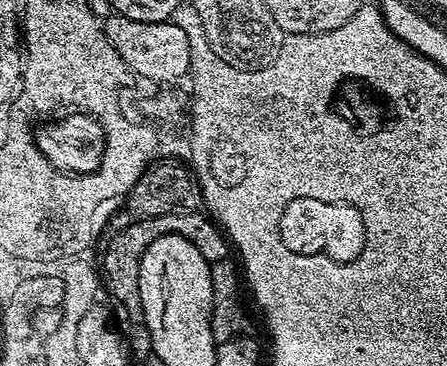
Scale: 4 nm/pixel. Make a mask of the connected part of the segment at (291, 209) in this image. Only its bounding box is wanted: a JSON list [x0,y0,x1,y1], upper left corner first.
[277,197,367,268]

